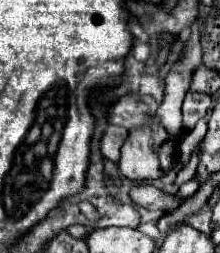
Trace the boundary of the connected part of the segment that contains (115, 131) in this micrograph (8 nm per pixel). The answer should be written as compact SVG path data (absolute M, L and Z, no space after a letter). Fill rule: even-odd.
M109 125L109 131L103 135L101 139L101 151L107 159L111 159L113 163L119 163L119 155L121 155L121 147L125 143L125 139L129 137L129 129L117 127L117 125Z

